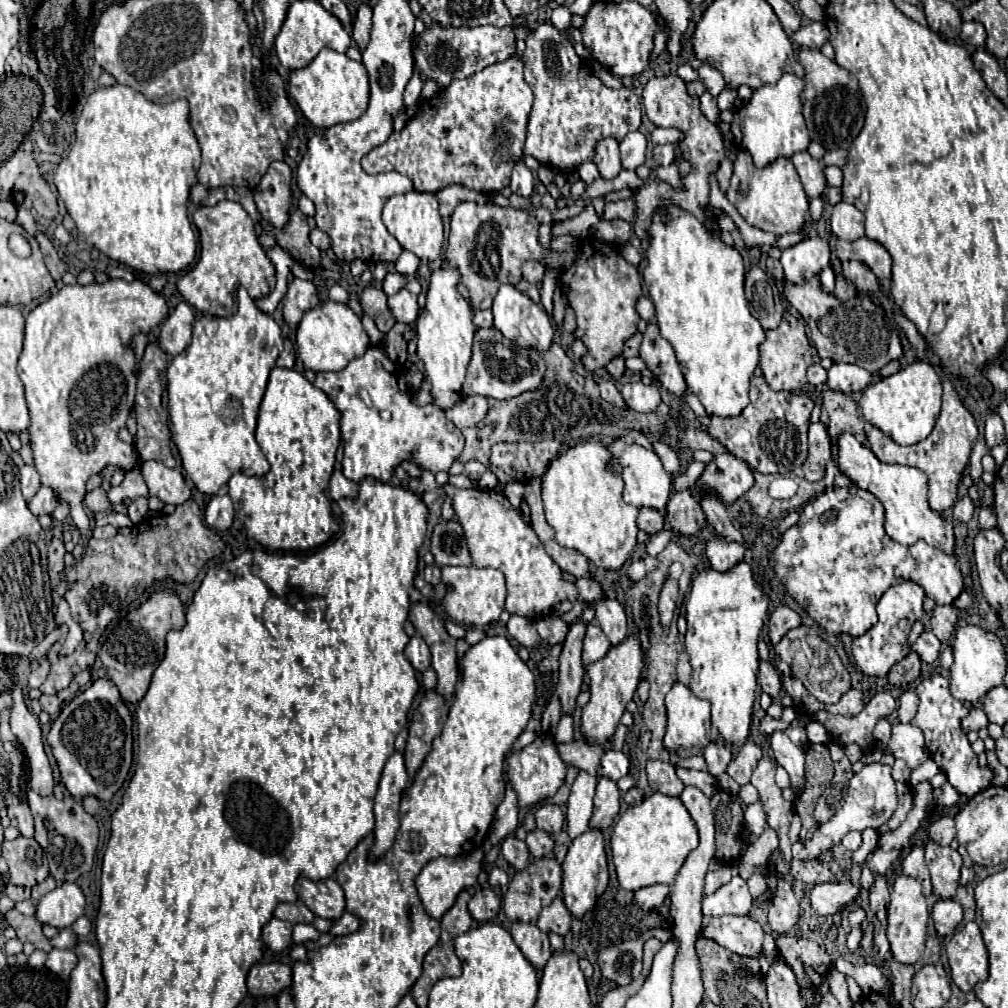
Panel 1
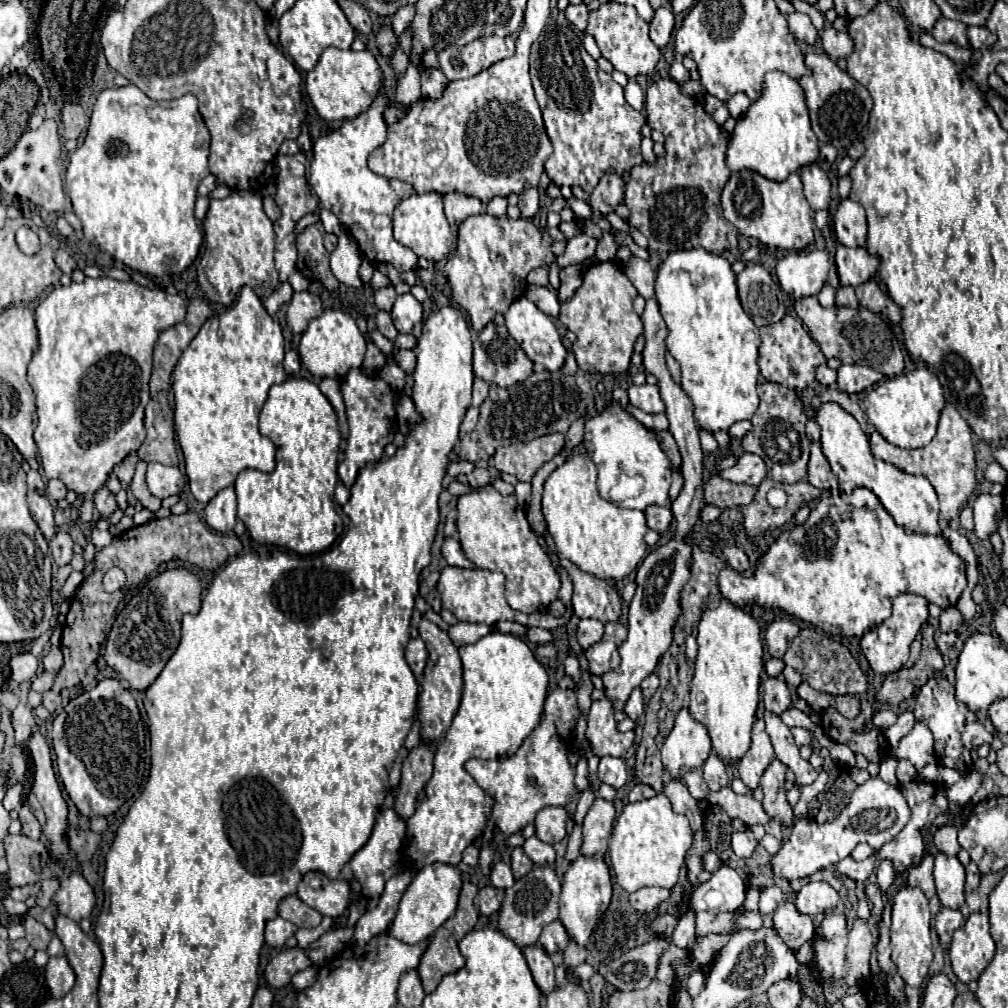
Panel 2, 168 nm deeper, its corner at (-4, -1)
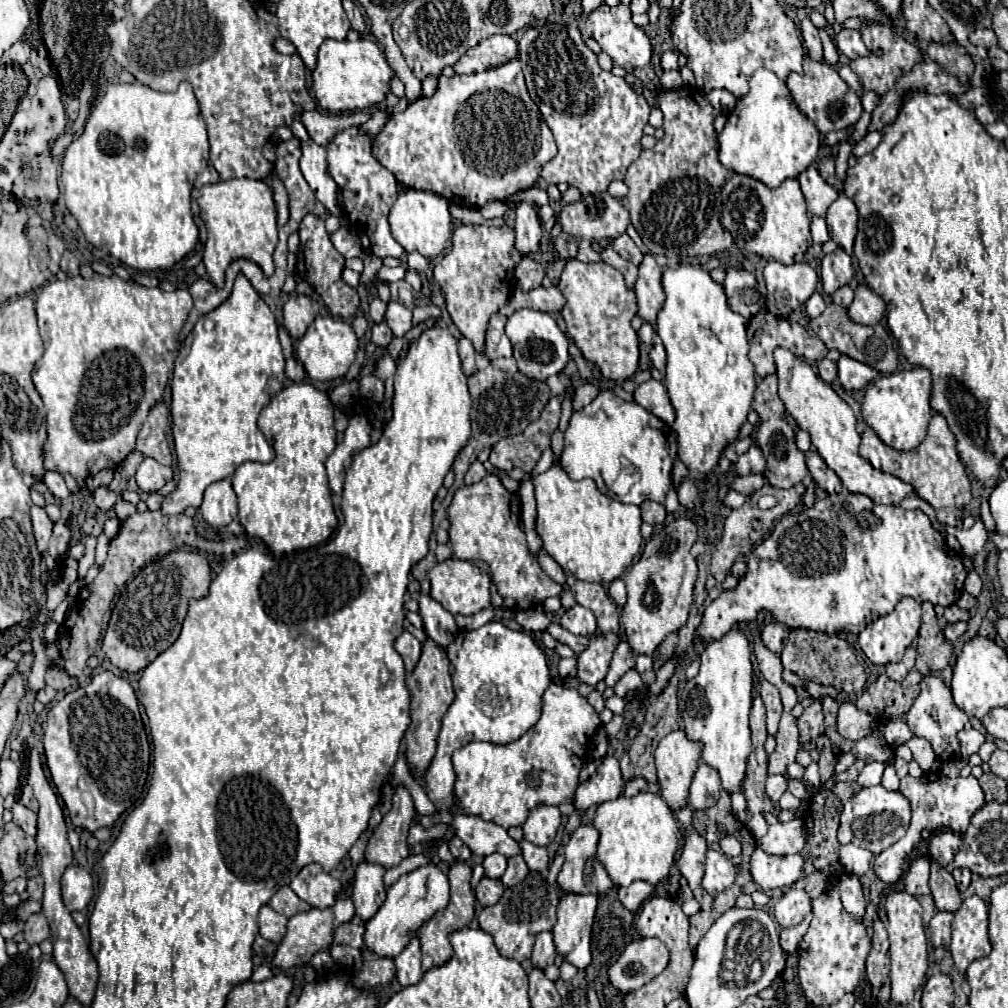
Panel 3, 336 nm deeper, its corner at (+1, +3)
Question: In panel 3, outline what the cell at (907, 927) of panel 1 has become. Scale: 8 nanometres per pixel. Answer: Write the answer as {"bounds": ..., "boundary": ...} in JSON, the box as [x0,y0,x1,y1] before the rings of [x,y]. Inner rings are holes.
{"bounds":[885,892,927,1006],"boundary":[[[891,892],[885,902],[887,910],[887,930],[889,930],[889,956],[891,956],[891,1000],[907,1006],[913,998],[913,992],[923,984],[927,972],[927,938],[923,928],[923,908],[915,896],[907,892]]]}

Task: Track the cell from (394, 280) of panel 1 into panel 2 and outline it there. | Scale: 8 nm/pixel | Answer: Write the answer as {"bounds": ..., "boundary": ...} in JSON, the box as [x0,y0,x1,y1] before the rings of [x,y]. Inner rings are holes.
{"bounds":[376,286,396,312],"boundary":[[[394,286],[376,290],[376,308],[378,308],[378,310],[386,310],[386,312],[390,312],[394,300],[396,300],[396,290],[394,290]]]}

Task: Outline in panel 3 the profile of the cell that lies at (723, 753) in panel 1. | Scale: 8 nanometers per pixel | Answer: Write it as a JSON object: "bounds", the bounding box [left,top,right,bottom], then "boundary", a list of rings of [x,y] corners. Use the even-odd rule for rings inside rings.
{"bounds":[689,762,723,810],"boundary":[[[701,762],[693,776],[693,782],[691,782],[689,804],[695,810],[709,808],[711,804],[717,802],[721,790],[723,790],[723,786],[719,780],[719,772],[715,772],[715,768],[711,768],[707,762]]]}

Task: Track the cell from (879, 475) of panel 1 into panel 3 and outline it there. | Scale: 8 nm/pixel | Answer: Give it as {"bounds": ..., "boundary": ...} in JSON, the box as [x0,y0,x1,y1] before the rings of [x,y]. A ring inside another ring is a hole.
{"bounds":[775,348,915,506],"boundary":[[[785,348],[775,350],[775,364],[777,364],[777,376],[779,376],[779,396],[787,412],[795,418],[799,428],[809,432],[811,442],[817,448],[819,456],[841,478],[845,490],[865,494],[875,504],[891,504],[891,506],[899,506],[899,502],[905,500],[907,496],[915,496],[915,488],[911,484],[899,480],[897,476],[875,470],[871,462],[859,454],[861,436],[855,430],[857,418],[851,406],[843,402],[835,394],[835,390],[813,372],[809,364],[805,364],[803,360],[793,356]]]}

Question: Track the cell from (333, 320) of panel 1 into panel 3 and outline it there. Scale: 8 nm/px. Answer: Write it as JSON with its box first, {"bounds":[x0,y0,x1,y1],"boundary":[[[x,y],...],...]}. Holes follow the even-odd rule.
{"bounds":[297,316,357,380],"boundary":[[[317,316],[311,326],[307,328],[305,336],[297,340],[297,358],[303,362],[307,374],[313,380],[335,380],[339,376],[345,376],[349,366],[355,360],[357,354],[357,336],[351,328],[351,324],[343,318],[335,318],[335,316]]]}

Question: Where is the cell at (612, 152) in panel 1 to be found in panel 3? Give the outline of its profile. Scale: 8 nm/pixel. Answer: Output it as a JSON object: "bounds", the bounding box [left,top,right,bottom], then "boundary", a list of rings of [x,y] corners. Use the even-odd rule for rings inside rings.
{"bounds":[561,192,629,262],"boundary":[[[601,192],[589,200],[579,200],[579,202],[563,206],[561,224],[563,224],[563,232],[573,234],[579,240],[579,252],[575,258],[581,262],[599,262],[601,260],[599,252],[591,250],[591,240],[601,242],[605,238],[617,238],[619,234],[623,234],[625,228],[629,226],[629,212],[609,192]]]}

